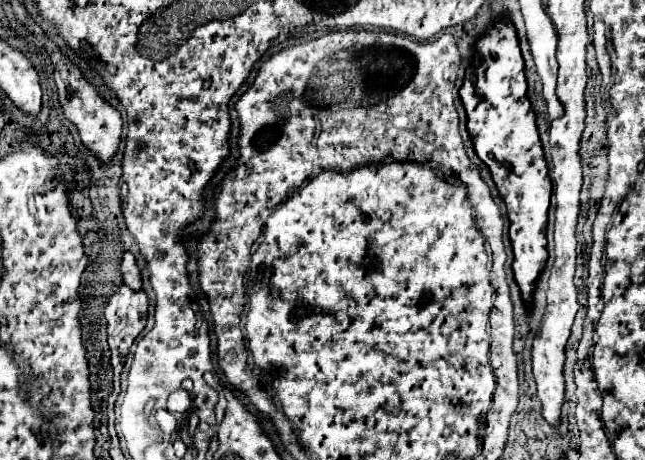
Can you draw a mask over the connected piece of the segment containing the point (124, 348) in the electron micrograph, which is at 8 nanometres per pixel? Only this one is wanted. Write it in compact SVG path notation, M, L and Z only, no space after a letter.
M121 285L105 307L105 319L107 319L113 377L119 379L129 347L133 345L137 335L145 329L147 299L139 299L139 291Z

